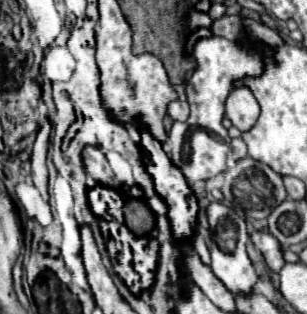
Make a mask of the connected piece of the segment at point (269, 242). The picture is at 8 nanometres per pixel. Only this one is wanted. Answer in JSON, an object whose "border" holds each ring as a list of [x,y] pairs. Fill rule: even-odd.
{"border":[[[254,232],[252,234],[252,242],[254,246],[264,254],[270,270],[278,272],[284,266],[282,260],[282,252],[280,252],[280,242],[272,236],[272,234],[264,234],[264,232]]]}

